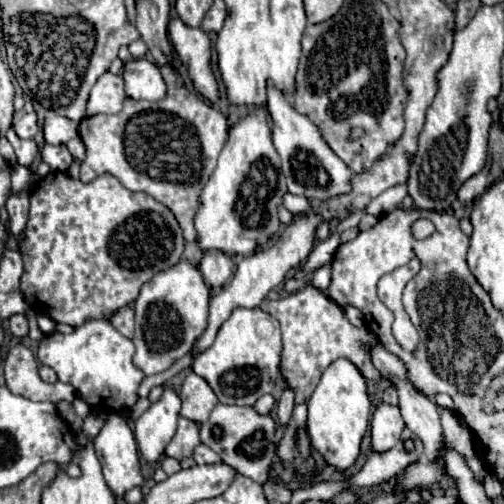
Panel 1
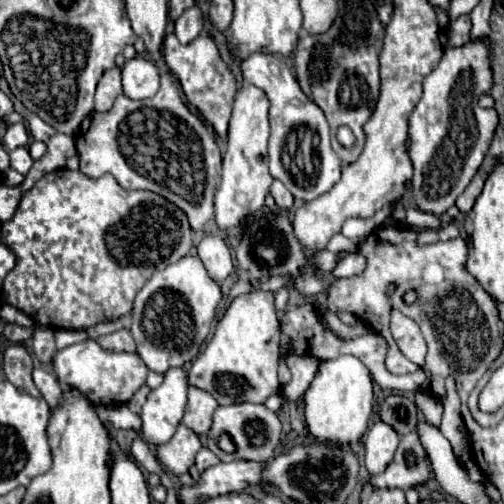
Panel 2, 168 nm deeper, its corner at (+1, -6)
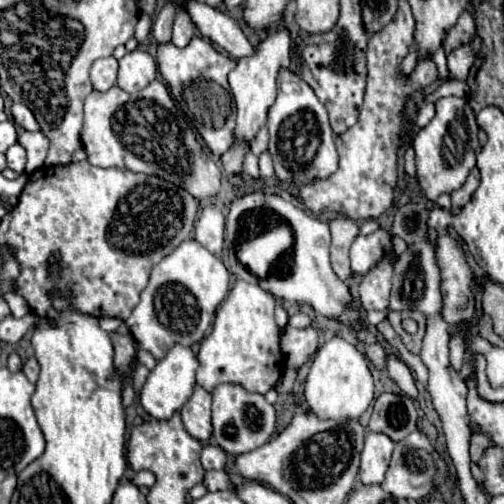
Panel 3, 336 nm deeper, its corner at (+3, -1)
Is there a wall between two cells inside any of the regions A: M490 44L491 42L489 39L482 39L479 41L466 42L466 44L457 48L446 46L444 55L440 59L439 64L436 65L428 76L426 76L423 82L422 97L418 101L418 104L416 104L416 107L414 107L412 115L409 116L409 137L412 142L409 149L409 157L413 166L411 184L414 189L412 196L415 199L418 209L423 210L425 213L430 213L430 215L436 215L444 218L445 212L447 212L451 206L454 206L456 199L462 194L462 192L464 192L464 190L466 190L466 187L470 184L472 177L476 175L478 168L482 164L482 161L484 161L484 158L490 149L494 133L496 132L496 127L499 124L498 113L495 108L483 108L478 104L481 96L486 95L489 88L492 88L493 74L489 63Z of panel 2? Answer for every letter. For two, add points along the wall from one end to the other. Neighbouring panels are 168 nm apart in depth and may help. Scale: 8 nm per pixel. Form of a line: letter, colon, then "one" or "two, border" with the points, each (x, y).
A: one

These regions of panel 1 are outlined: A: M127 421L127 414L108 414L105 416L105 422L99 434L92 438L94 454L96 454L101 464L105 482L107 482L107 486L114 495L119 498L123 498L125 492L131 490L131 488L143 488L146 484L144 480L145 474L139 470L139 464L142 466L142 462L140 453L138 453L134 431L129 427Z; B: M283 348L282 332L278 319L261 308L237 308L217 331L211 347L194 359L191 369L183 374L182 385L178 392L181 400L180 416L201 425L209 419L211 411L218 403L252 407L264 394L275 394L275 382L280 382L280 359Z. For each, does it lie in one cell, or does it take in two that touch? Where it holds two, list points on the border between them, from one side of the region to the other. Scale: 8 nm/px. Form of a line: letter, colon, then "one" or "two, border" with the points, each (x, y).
A: one
B: two, border (189, 369), (206, 382), (212, 389), (218, 402)

